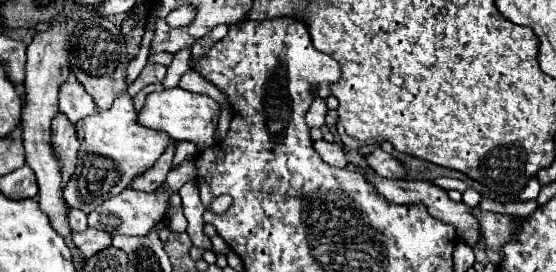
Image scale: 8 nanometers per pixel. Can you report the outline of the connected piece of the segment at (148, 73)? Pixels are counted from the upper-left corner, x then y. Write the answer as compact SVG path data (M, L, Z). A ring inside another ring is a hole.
M145 65L141 75L129 85L129 95L135 97L145 85L161 83L165 79L165 75L167 75L167 67L165 65Z

